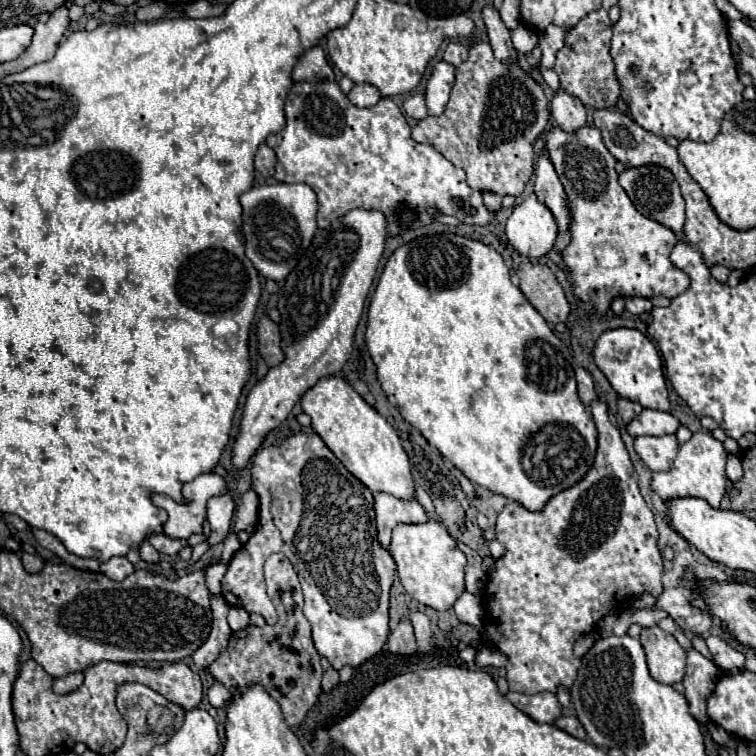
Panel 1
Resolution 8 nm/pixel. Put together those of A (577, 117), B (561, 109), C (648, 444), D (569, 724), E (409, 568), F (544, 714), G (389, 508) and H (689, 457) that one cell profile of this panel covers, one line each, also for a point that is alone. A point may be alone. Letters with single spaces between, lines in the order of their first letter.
A B
C
D
E
F
G
H

